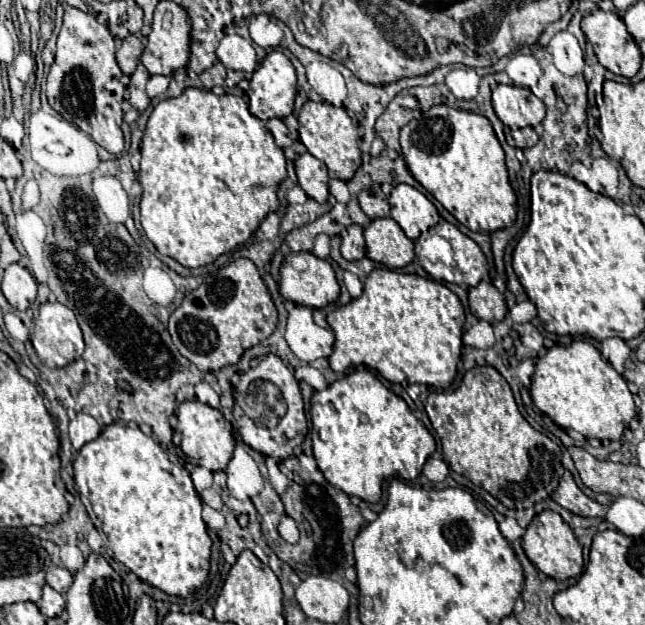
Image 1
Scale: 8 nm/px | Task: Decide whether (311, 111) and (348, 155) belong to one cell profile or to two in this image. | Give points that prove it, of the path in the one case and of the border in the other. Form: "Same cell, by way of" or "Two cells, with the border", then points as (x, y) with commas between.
Same cell, by way of (347, 154)

